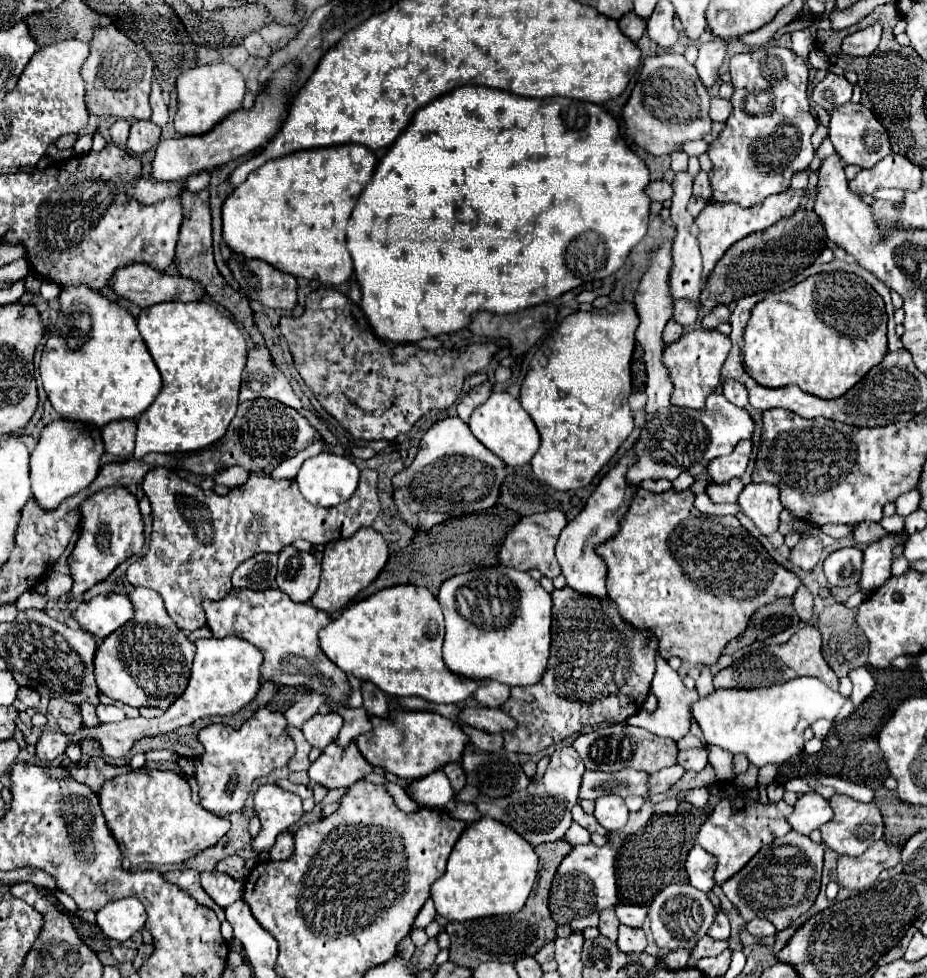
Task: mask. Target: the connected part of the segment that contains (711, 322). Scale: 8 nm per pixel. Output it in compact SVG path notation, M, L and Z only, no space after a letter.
M721 304L721 306L713 308L713 310L703 318L701 324L703 324L703 328L713 330L713 328L717 328L719 324L725 324L725 322L729 320L729 316L731 316L731 308L725 306L725 304Z

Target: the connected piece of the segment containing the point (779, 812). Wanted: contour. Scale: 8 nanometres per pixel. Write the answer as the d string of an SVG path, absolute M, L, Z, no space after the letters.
M721 800L707 818L707 822L701 826L697 836L701 848L705 848L709 854L717 858L717 870L713 876L715 882L721 886L723 882L727 882L727 878L737 874L759 852L759 848L773 842L775 836L791 832L791 826L787 822L791 810L793 808L787 806L783 800L779 804L767 804L767 806L759 802L747 804L743 810L737 810L729 800Z

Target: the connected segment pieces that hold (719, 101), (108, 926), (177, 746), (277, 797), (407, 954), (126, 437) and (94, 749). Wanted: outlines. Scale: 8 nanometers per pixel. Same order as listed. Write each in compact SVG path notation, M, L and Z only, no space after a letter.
M721 96L711 98L711 120L713 120L715 124L727 122L727 118L731 116L731 110L733 110L731 100L725 100L725 98L721 98Z
M121 898L107 902L107 906L97 912L97 926L105 936L125 942L133 932L143 930L145 918L145 908L137 898Z
M209 716L197 720L195 724L191 724L191 726L187 726L187 728L179 728L179 730L175 730L175 732L141 738L139 742L133 744L129 756L133 756L135 752L149 752L149 750L169 748L169 750L177 752L177 754L183 756L183 758L197 758L197 756L201 756L201 746L199 746L199 742L197 742L197 732L199 732L201 728L205 728L207 724L211 724Z
M263 784L255 792L255 812L261 820L261 830L251 840L251 852L259 860L259 854L271 850L281 832L287 832L289 826L299 822L303 808L299 796L285 792L279 786Z
M407 934L407 936L399 942L399 946L397 946L397 954L399 954L401 958L409 960L409 958L413 956L413 950L415 950L415 946L413 946L413 942L411 942L411 934Z
M123 420L123 422L109 422L103 426L103 444L109 454L115 454L119 458L131 458L133 456L133 444L135 444L135 420Z
M85 740L85 742L81 742L81 760L77 762L77 764L85 764L89 758L93 758L93 756L101 756L101 758L105 758L105 754L103 754L103 748L99 746L99 742L95 742L95 740Z

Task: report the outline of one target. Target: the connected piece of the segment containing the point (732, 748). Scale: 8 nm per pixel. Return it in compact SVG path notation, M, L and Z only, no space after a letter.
M795 678L791 682L785 682L781 686L769 686L769 688L753 688L753 690L715 690L711 696L697 700L693 704L693 718L701 726L705 734L705 742L711 746L719 746L731 754L745 754L751 764L757 768L765 764L783 764L785 760L793 758L795 754L803 752L803 732L813 722L827 718L833 720L841 706L845 704L845 698L839 692L829 690L819 682L817 678Z

